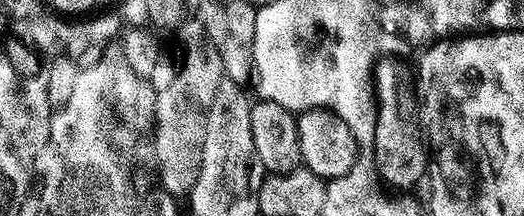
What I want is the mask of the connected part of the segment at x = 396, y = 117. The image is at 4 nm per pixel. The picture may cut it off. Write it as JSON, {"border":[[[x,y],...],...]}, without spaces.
{"border":[[[383,61],[376,66],[373,87],[377,94],[379,105],[379,116],[377,117],[377,129],[375,130],[375,167],[378,178],[389,186],[396,187],[396,192],[407,193],[410,187],[415,187],[419,183],[419,178],[424,178],[429,153],[425,148],[425,139],[421,134],[421,127],[418,122],[399,104],[399,79],[395,76],[395,67],[391,61]]]}

